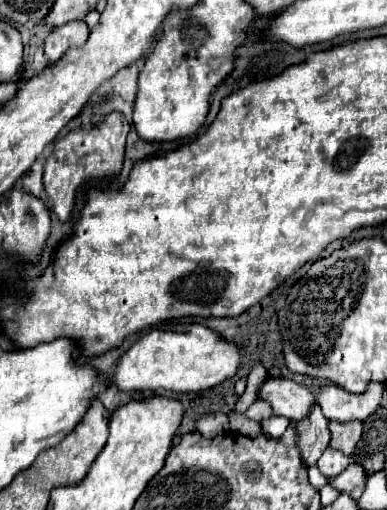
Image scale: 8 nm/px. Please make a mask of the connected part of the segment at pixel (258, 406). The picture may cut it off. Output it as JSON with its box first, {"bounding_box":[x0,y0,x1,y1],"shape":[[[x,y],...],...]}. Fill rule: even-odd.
{"bounding_box":[246,400,272,422],"shape":[[[256,400],[256,402],[246,410],[246,416],[252,418],[252,420],[262,422],[262,420],[266,420],[266,418],[272,416],[272,406],[268,406],[268,402],[264,402],[264,400]]]}

